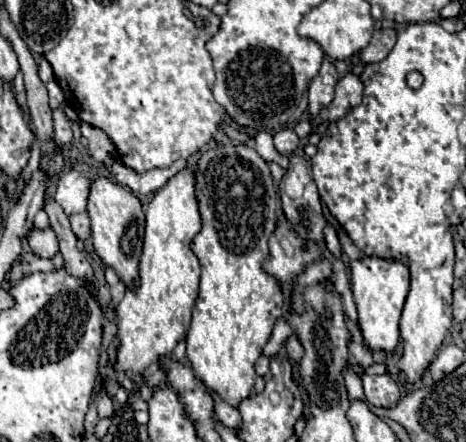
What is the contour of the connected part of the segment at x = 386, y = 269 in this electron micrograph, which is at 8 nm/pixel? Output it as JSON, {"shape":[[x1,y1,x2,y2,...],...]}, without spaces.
{"shape":[[363,255,351,261,351,289,365,343,373,351,393,351,399,345,399,317,409,291,409,267,397,259]]}

